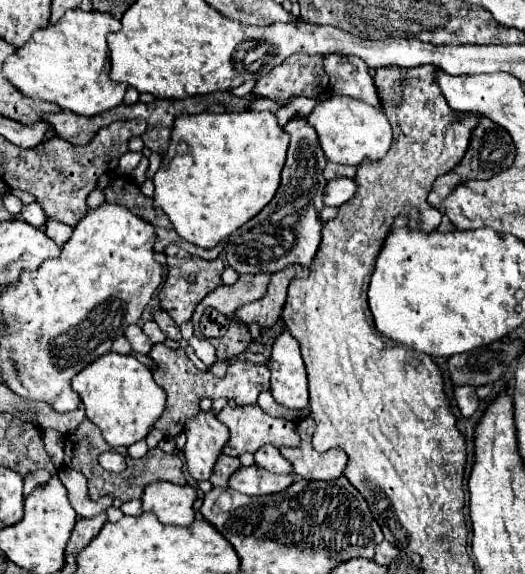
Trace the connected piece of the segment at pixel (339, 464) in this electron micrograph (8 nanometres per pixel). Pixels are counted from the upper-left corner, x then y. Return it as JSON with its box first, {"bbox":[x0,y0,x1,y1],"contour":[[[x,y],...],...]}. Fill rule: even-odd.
{"bbox":[280,417,348,481],"contour":[[[312,417],[298,421],[296,431],[302,437],[302,443],[296,449],[280,449],[280,453],[294,465],[294,473],[314,481],[332,481],[344,475],[348,457],[342,449],[330,449],[326,453],[318,453],[312,447],[312,433],[314,433]]]}

